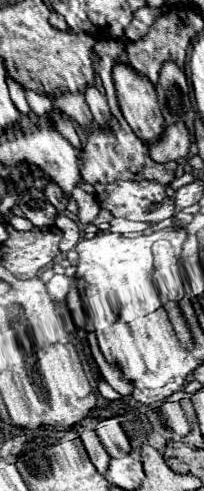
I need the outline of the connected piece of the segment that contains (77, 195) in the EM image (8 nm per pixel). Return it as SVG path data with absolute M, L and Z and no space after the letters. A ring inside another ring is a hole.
M76 186L74 190L72 190L72 198L78 202L78 220L82 222L82 224L90 224L90 222L94 222L94 218L98 216L98 212L100 212L100 206L98 206L98 202L96 202L96 198L92 196L92 194L86 194L80 186Z

